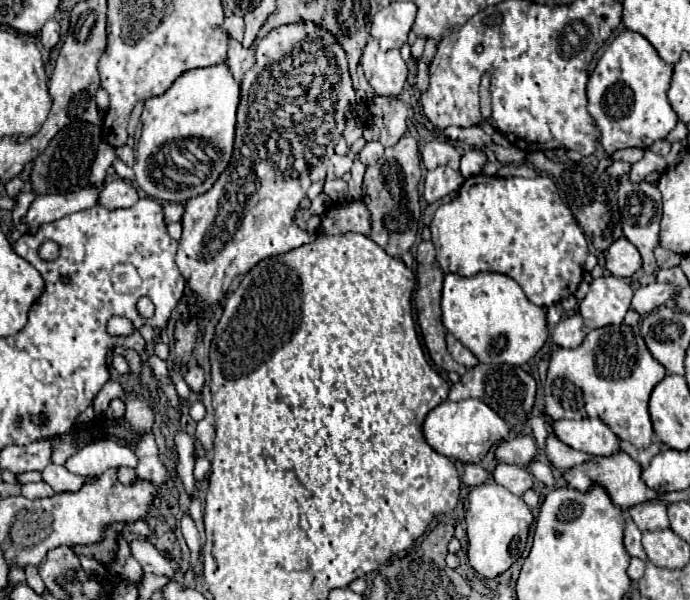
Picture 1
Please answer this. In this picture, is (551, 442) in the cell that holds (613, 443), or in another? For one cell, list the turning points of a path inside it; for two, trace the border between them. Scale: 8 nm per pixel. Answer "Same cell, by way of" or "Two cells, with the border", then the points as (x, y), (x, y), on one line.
Two cells, with the border (550, 433), (576, 451), (591, 453), (597, 456)

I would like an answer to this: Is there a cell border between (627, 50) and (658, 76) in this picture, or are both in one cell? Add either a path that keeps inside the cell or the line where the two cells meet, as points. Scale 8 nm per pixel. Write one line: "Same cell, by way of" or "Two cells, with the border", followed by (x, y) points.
Same cell, by way of (636, 68)

